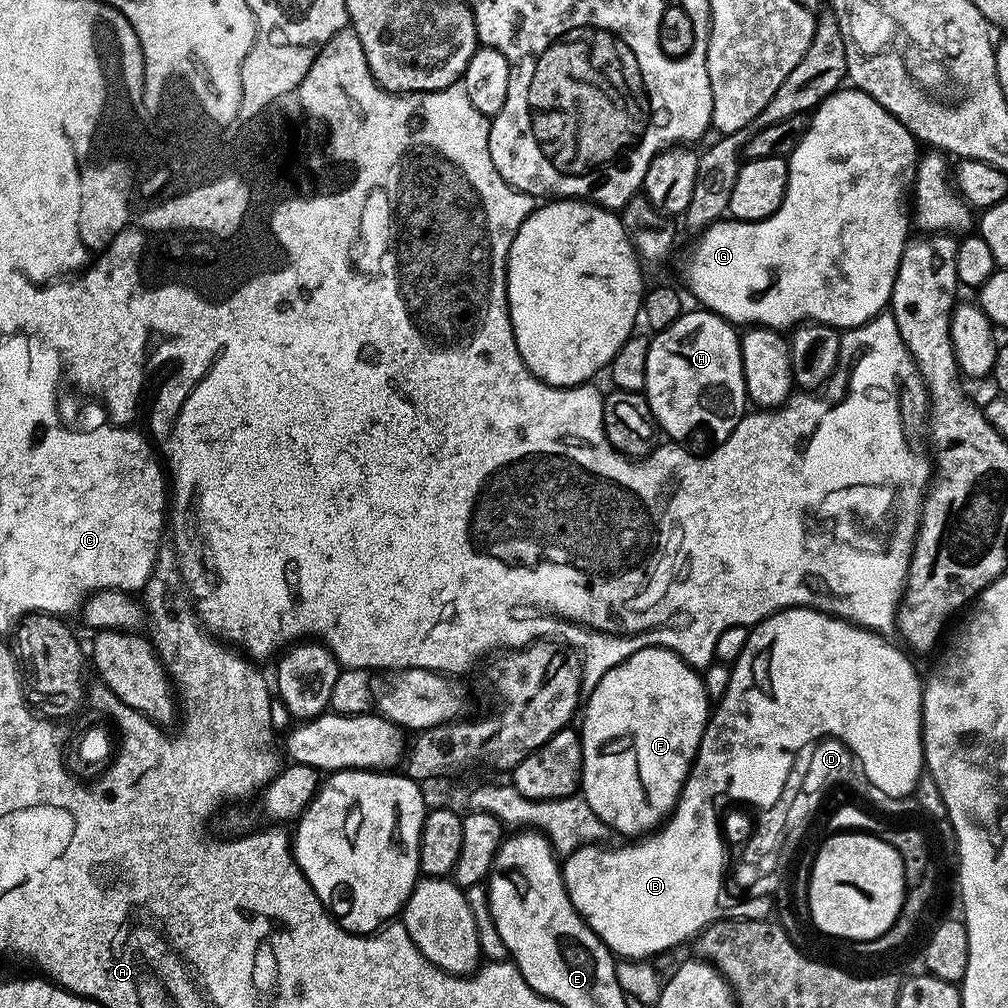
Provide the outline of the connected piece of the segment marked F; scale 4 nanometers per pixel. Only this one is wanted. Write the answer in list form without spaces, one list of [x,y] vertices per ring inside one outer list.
[[[647,646],[641,647],[641,652],[636,652],[624,665],[613,667],[612,671],[603,676],[600,683],[595,688],[591,689],[590,698],[586,706],[591,708],[592,716],[583,713],[582,720],[592,720],[592,724],[596,724],[596,728],[604,728],[604,732],[608,732],[608,728],[616,728],[616,724],[624,724],[624,732],[628,732],[628,728],[632,728],[632,724],[640,724],[640,792],[636,792],[636,788],[620,788],[620,792],[608,792],[608,796],[604,796],[604,792],[600,792],[600,788],[582,788],[582,796],[584,799],[592,796],[592,801],[589,802],[594,810],[594,814],[600,816],[613,833],[621,832],[624,836],[640,836],[652,834],[657,831],[676,811],[676,802],[680,795],[684,792],[684,785],[687,784],[689,776],[692,775],[692,766],[696,763],[696,755],[700,752],[700,744],[704,741],[704,732],[708,729],[710,723],[710,701],[706,694],[706,686],[704,685],[704,677],[695,668],[691,668],[687,660],[682,659],[678,654],[674,654],[665,648],[650,648]]]

